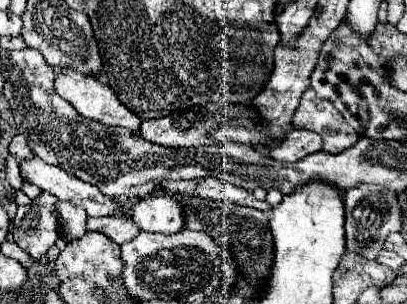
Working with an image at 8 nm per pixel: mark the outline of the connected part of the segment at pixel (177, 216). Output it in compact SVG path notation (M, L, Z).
M152 195L132 209L138 227L152 233L176 233L186 225L184 203L176 195Z

